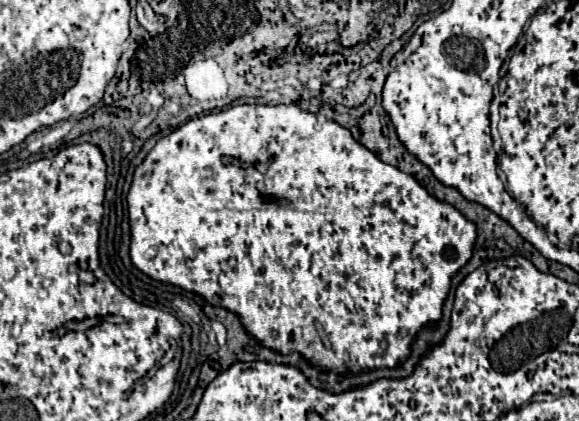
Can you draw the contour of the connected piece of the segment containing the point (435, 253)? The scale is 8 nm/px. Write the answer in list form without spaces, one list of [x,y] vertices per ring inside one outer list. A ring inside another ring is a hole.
[[[242,104],[230,106],[222,112],[194,118],[168,136],[160,138],[148,152],[144,162],[136,168],[134,180],[128,192],[130,214],[130,258],[132,264],[162,284],[180,286],[188,292],[202,296],[208,304],[234,312],[242,328],[260,344],[278,354],[300,354],[320,374],[352,376],[370,372],[376,368],[396,368],[404,364],[412,352],[420,330],[442,318],[442,306],[448,298],[452,276],[456,276],[472,258],[472,246],[476,244],[476,226],[460,214],[448,202],[432,198],[428,190],[410,174],[382,162],[374,152],[356,142],[344,126],[332,120],[318,120],[316,114],[300,110],[296,104]],[[234,156],[246,156],[246,168],[234,164]]]

